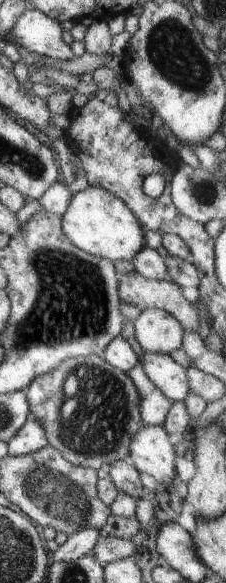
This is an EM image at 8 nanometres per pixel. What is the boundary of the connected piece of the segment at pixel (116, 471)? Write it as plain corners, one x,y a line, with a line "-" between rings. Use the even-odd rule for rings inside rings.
128,459
110,463
109,479
115,484
118,491
131,495
135,501
145,497
147,492
144,486
144,476
130,465

